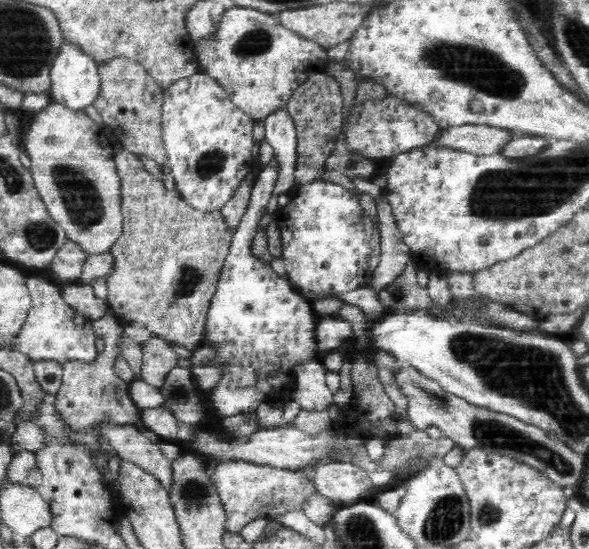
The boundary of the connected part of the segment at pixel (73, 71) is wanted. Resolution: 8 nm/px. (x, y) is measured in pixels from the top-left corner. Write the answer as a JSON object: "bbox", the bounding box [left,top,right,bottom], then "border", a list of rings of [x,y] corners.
{"bbox":[50,42,102,112],"border":[[[70,42],[64,44],[60,50],[50,73],[52,83],[52,102],[59,103],[72,111],[84,112],[85,107],[95,107],[99,97],[102,96],[102,78],[99,74],[99,65],[92,58],[84,55],[78,46]]]}

